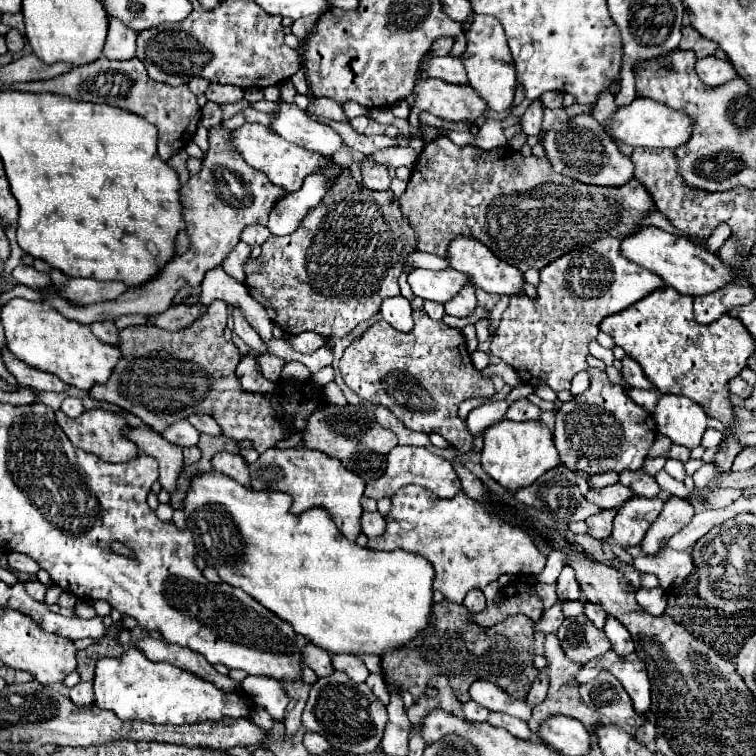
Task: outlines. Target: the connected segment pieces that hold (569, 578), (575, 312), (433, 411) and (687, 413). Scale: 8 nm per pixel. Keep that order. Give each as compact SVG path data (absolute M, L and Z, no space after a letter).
M565 566L563 572L557 578L557 598L561 600L583 600L583 594L579 590L579 582L575 582L575 572Z
M611 238L611 244L577 248L541 270L537 300L527 296L509 298L509 306L491 340L491 354L511 364L523 384L533 388L547 384L555 392L569 390L573 376L589 368L589 342L597 338L601 320L659 288L665 288L663 278L627 260L619 250L617 238Z
M415 310L413 320L415 320L415 328L409 334L395 330L385 320L373 324L363 334L361 340L355 340L345 350L345 354L339 362L341 376L355 394L359 394L365 400L387 406L409 430L425 432L425 434L437 432L459 452L469 452L469 450L473 450L473 436L471 436L465 420L461 420L457 414L459 404L469 398L475 398L475 396L491 398L495 394L493 382L489 378L483 378L479 374L479 370L473 366L471 356L465 348L465 336L459 330L449 328L445 322L437 322L437 320L429 318L429 314L425 310Z
M661 396L655 408L657 430L665 434L673 444L695 448L701 444L703 432L707 428L707 416L701 406L695 406L683 396Z

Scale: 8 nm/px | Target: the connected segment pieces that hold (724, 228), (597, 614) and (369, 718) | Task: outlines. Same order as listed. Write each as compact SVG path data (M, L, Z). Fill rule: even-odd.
M720 224L713 230L712 235L706 242L706 248L709 252L717 252L723 243L732 236L732 230L726 224Z
M585 602L585 614L587 614L589 620L593 622L593 626L599 628L599 630L603 630L605 620L609 618L607 612L605 612L601 606L595 606L595 604L591 604L591 602Z
M333 672L311 686L301 720L307 730L327 738L333 748L347 754L365 754L373 752L381 744L383 730L387 726L387 710L367 684L355 684L347 674Z

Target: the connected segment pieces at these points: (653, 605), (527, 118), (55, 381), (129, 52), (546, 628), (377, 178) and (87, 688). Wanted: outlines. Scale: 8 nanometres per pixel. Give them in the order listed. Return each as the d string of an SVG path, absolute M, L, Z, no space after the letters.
M639 588L637 590L637 600L639 600L639 606L643 610L647 610L649 614L653 614L653 616L661 616L663 610L665 610L665 606L667 606L665 592L661 588L653 588L653 590Z
M535 100L535 102L531 102L531 106L525 110L525 114L521 118L521 130L529 136L539 136L541 120L543 120L543 106L539 100Z
M3 348L1 356L3 356L3 362L5 362L5 368L17 378L19 386L29 386L37 392L41 392L41 390L61 392L67 386L65 382L59 382L59 378L55 378L55 374L47 374L43 370L35 370L35 368L27 366L19 358L15 358L9 348Z
M109 16L109 32L103 48L105 58L133 58L135 56L135 40L137 34L127 24L119 22L119 18Z
M557 602L553 608L549 608L549 610L543 614L541 622L535 622L535 624L533 624L533 630L535 630L535 632L543 632L543 634L555 634L557 628L559 628L559 624L565 620L563 614L561 614L561 604L563 604L563 602Z
M367 154L361 164L361 176L363 176L363 186L367 186L369 190L387 190L389 184L391 184L391 178L389 178L389 172L383 164L375 162L371 158L371 154Z
M79 682L69 692L71 692L71 700L77 706L87 706L87 704L95 702L95 694L93 694L93 684L91 682Z

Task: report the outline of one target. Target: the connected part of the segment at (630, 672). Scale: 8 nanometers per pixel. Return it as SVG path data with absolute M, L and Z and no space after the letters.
M609 650L607 654L581 666L581 670L575 674L575 682L583 684L593 680L601 668L609 670L623 684L623 688L631 696L635 712L643 716L649 710L649 702L651 702L649 676L643 662L635 654L629 654L627 658L619 658L613 650Z

